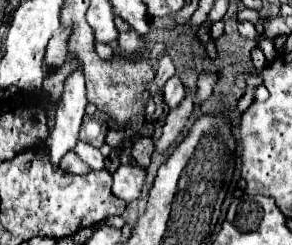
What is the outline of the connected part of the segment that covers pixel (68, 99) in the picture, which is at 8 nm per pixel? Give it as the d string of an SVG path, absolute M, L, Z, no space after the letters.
M78 68L66 78L64 94L56 108L56 124L48 136L48 156L54 166L58 166L66 152L74 150L86 106L88 98L84 88L84 76L82 70Z

